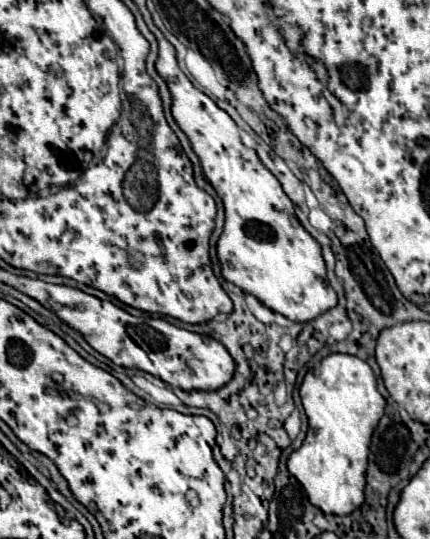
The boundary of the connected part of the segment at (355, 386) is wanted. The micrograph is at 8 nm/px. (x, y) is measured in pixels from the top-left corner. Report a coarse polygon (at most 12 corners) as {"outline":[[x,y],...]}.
{"outline":[[330,353],[300,385],[308,435],[288,471],[326,515],[364,501],[386,401]]}

